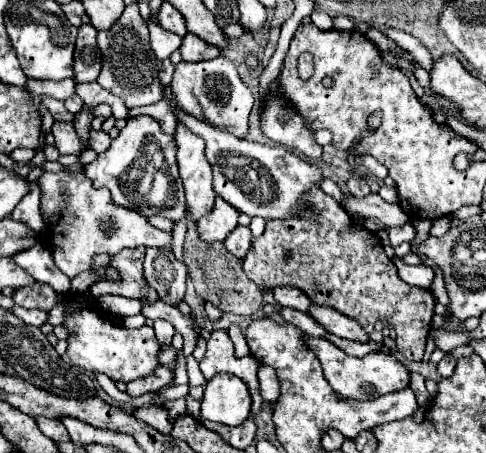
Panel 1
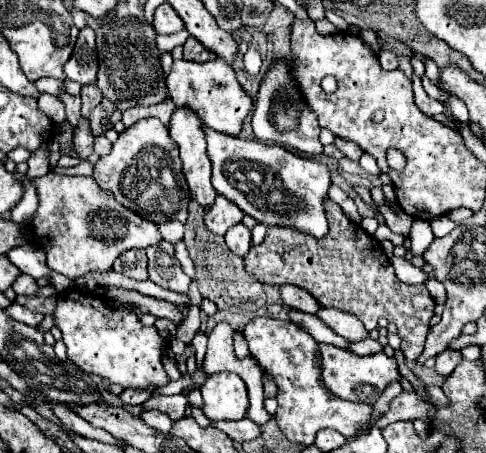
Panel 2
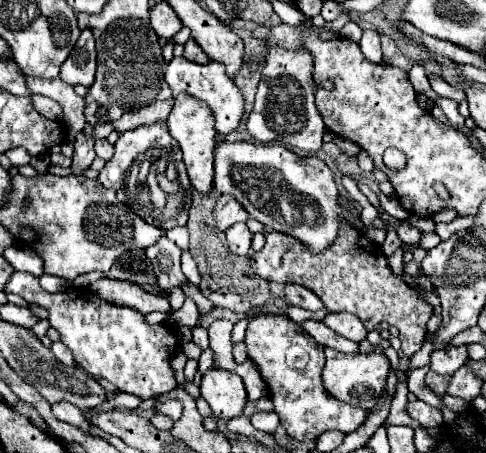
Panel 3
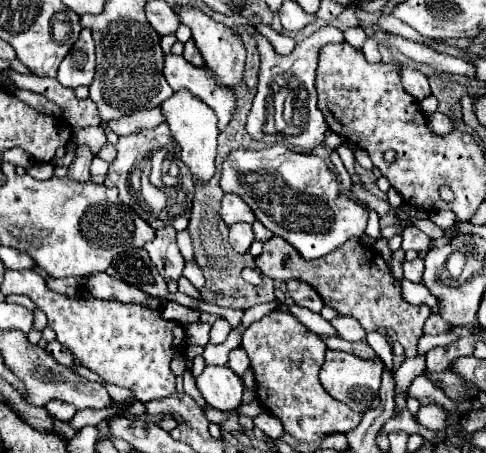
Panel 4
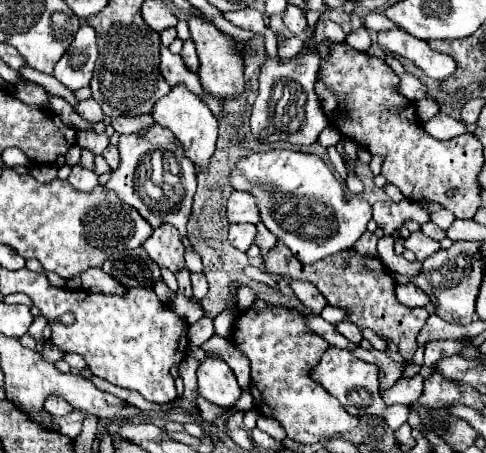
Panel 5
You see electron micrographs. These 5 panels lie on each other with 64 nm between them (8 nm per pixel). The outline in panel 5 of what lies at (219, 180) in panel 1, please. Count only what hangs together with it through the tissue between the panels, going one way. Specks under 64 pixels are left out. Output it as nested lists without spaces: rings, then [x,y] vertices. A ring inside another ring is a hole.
[[[280,148],[250,154],[230,170],[228,184],[232,190],[254,196],[264,226],[282,240],[302,264],[312,264],[354,246],[372,218],[372,206],[364,198],[350,194],[322,158],[314,154]]]

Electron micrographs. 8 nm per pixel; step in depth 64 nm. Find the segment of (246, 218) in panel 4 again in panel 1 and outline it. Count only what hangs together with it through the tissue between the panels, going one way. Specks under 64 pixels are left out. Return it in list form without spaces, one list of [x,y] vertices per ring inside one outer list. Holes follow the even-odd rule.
[[[216,198],[214,210],[196,222],[198,236],[204,242],[224,242],[226,236],[238,226],[238,212],[226,200]]]

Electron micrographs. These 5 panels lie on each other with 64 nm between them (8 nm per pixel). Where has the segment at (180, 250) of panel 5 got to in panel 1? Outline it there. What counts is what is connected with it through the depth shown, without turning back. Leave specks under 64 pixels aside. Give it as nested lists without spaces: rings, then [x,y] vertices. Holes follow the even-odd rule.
[[[148,248],[144,278],[158,292],[164,304],[178,306],[184,300],[188,274],[184,264],[172,252],[164,252],[164,248]]]

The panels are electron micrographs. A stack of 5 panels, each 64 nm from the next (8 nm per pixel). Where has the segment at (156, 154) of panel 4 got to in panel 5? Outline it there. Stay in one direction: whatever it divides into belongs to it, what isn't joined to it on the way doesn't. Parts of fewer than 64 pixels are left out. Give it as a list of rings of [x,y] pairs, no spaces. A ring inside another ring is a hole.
[[[156,124],[152,128],[120,136],[118,152],[120,152],[120,166],[118,170],[110,172],[106,188],[116,190],[118,198],[136,208],[152,228],[172,224],[184,238],[186,222],[190,218],[192,208],[192,196],[196,192],[196,168],[188,158],[184,158],[182,148],[176,144],[172,132]],[[166,166],[168,166],[168,182],[164,182]]]

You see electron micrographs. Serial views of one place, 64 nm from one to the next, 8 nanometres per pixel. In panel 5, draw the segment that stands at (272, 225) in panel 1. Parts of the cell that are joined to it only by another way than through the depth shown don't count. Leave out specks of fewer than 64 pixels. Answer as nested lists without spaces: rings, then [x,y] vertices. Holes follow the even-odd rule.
[[[276,242],[276,246],[264,254],[264,266],[270,274],[312,282],[330,306],[338,306],[348,312],[348,320],[352,320],[360,328],[370,328],[378,336],[396,342],[402,358],[410,360],[414,356],[418,348],[416,336],[430,314],[426,308],[408,308],[396,300],[396,280],[376,256],[362,256],[354,248],[346,248],[338,254],[326,256],[324,260],[300,264],[300,260],[296,260],[296,256],[288,252],[286,244]]]

